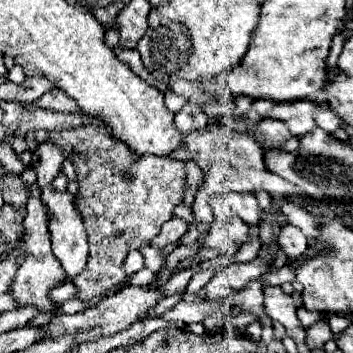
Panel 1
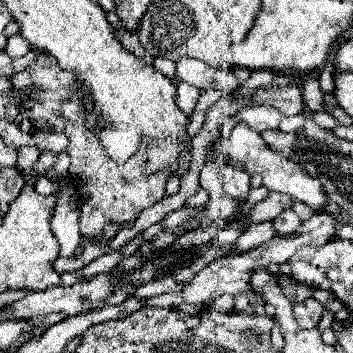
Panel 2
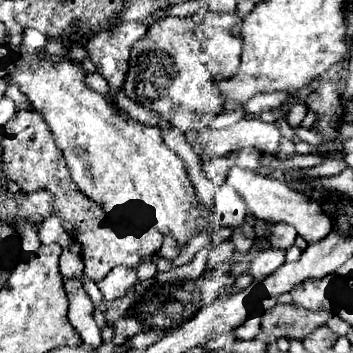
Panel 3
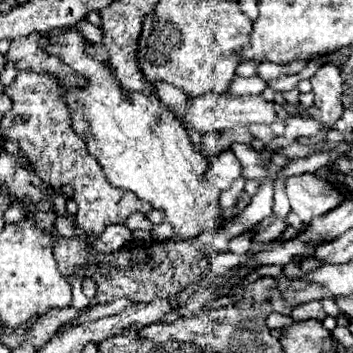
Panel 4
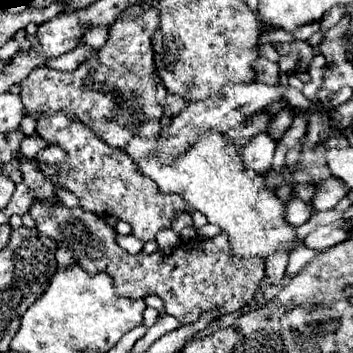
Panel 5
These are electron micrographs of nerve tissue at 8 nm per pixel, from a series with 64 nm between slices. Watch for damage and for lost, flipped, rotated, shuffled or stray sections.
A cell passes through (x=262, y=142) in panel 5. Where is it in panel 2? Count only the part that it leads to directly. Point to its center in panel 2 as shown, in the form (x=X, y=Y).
(x=235, y=182)

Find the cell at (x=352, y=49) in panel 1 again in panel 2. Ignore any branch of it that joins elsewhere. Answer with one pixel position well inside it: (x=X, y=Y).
(x=352, y=56)

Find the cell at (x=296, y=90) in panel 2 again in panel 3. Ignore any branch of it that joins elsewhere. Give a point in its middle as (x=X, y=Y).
(x=211, y=143)

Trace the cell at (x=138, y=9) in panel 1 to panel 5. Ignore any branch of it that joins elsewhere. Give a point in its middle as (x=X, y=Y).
(x=132, y=91)

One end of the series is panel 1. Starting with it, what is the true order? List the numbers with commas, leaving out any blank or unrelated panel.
1, 2, 3, 4, 5

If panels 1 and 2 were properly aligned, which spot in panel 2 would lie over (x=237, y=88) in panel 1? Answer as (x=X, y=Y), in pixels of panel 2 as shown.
(x=235, y=67)

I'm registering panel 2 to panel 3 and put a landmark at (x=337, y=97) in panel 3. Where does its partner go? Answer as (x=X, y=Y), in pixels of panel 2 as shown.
(x=352, y=71)

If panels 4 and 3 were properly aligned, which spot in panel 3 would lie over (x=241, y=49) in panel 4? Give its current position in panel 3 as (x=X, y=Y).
(x=233, y=78)

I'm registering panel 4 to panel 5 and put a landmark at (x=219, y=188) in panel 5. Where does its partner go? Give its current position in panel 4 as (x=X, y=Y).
(x=177, y=193)

